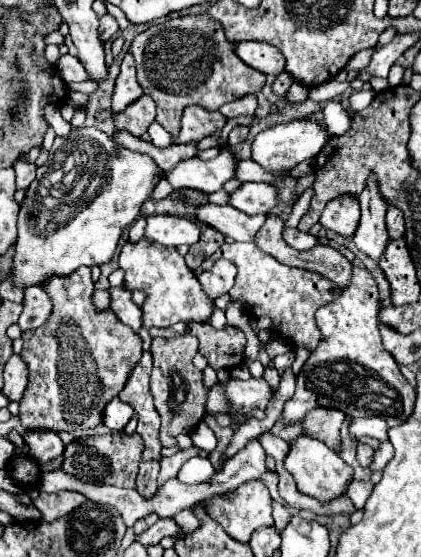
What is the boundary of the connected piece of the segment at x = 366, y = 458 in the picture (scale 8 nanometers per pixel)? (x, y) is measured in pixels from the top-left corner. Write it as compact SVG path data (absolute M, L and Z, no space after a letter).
M359 443L357 445L357 461L359 461L359 465L363 467L363 469L369 469L371 467L371 463L373 463L373 449L369 447L369 445L363 445L363 443Z

